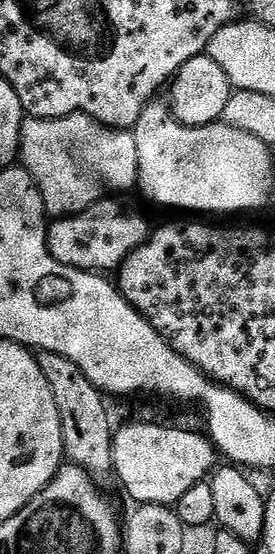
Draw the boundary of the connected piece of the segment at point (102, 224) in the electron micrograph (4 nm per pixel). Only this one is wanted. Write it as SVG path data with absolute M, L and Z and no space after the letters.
M125 199L97 201L84 213L62 217L49 225L49 250L59 263L90 271L120 270L122 263L149 239L151 224Z

